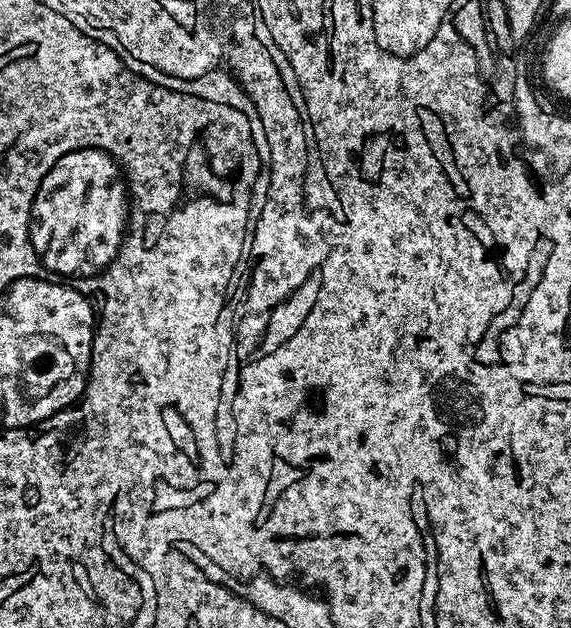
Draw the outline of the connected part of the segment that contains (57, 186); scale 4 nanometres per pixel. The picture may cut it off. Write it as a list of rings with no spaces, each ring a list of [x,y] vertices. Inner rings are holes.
[[[100,148],[74,150],[70,154],[58,158],[58,162],[48,171],[46,178],[42,178],[40,186],[41,189],[36,193],[36,198],[32,202],[32,221],[28,224],[28,239],[32,241],[32,252],[34,253],[35,259],[37,256],[44,263],[46,271],[57,272],[60,275],[57,277],[60,278],[68,278],[64,276],[89,276],[89,278],[92,278],[97,274],[103,273],[109,262],[118,254],[120,243],[124,241],[126,235],[130,215],[130,188],[126,183],[126,177],[120,165],[117,164],[116,159],[109,152],[103,152]]]

